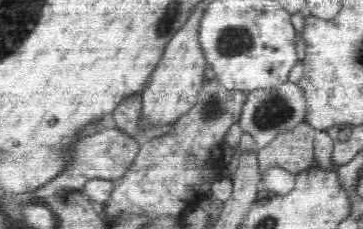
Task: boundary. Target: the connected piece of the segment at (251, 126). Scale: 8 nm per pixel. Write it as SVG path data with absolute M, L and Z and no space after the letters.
M290 81L279 84L277 87L259 88L247 92L247 100L242 106L241 116L238 120L243 132L253 137L258 149L271 144L281 132L293 130L301 122L306 122L307 99L303 88Z

